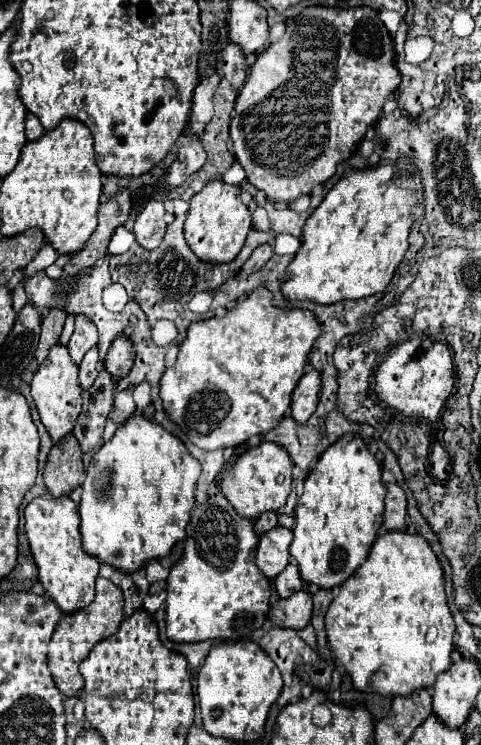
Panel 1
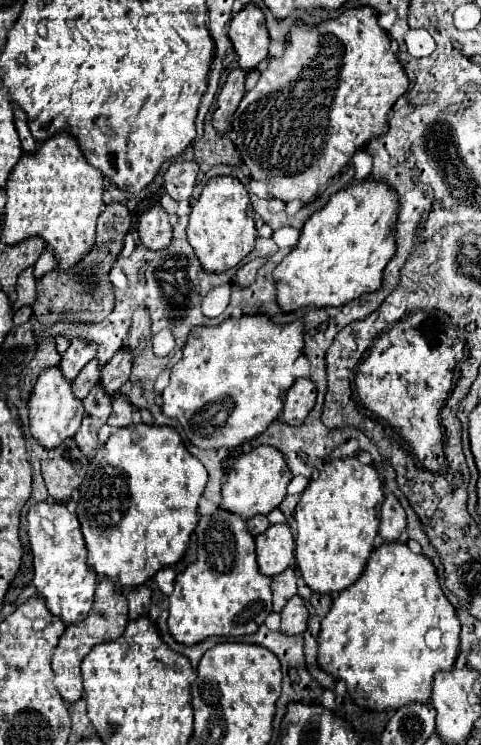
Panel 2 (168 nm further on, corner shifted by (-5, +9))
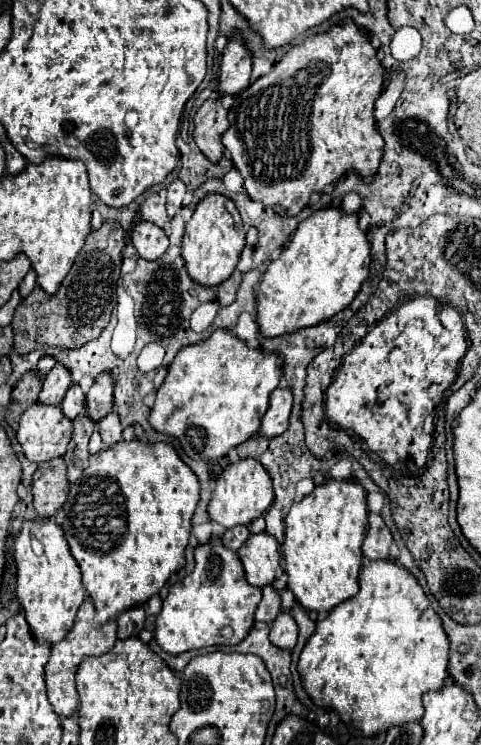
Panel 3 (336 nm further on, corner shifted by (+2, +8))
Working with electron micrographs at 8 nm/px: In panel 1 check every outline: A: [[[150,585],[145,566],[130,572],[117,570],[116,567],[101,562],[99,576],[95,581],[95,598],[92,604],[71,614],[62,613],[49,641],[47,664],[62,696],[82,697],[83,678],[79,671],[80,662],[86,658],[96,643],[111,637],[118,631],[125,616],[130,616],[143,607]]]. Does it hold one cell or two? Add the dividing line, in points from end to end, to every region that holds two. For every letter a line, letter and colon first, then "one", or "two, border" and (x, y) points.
A: two, border (99, 576), (109, 578), (121, 591), (124, 602), (122, 610), (125, 615)

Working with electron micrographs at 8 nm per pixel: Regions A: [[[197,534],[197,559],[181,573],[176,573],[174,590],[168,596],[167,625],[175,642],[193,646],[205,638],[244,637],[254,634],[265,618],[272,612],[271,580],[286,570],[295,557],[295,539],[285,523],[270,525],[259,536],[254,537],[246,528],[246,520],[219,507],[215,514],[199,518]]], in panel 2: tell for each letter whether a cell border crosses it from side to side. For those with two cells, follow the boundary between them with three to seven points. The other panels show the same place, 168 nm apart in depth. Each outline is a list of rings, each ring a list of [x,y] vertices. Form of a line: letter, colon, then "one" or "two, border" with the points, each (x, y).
A: two, border (255, 537), (255, 559), (258, 571), (271, 579)

